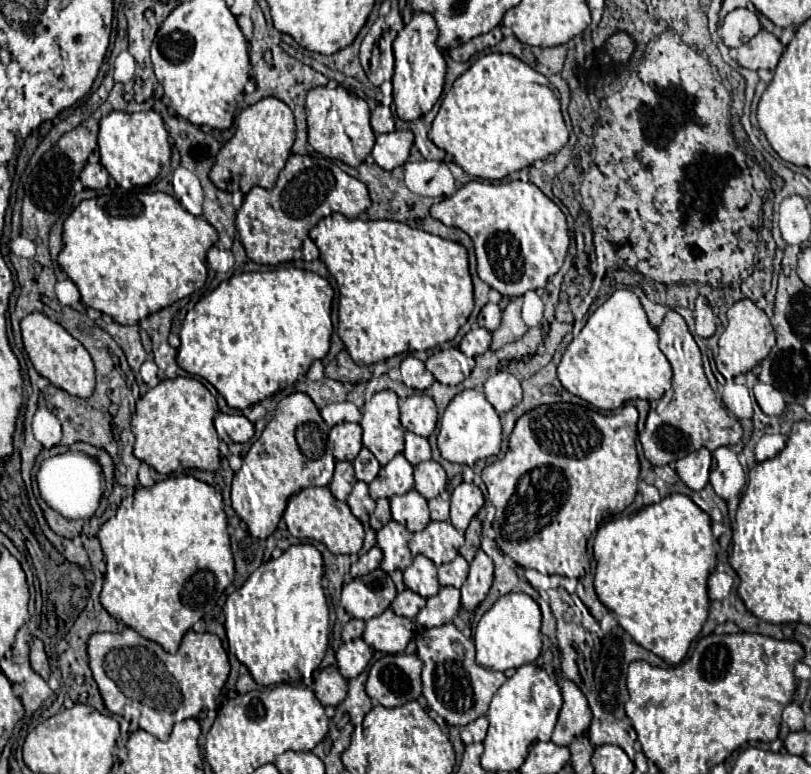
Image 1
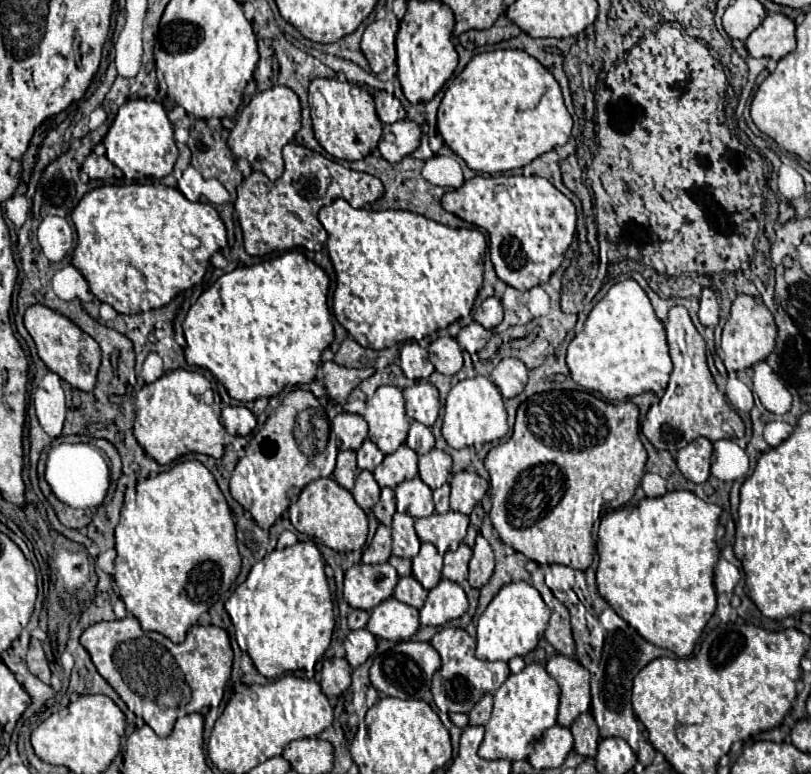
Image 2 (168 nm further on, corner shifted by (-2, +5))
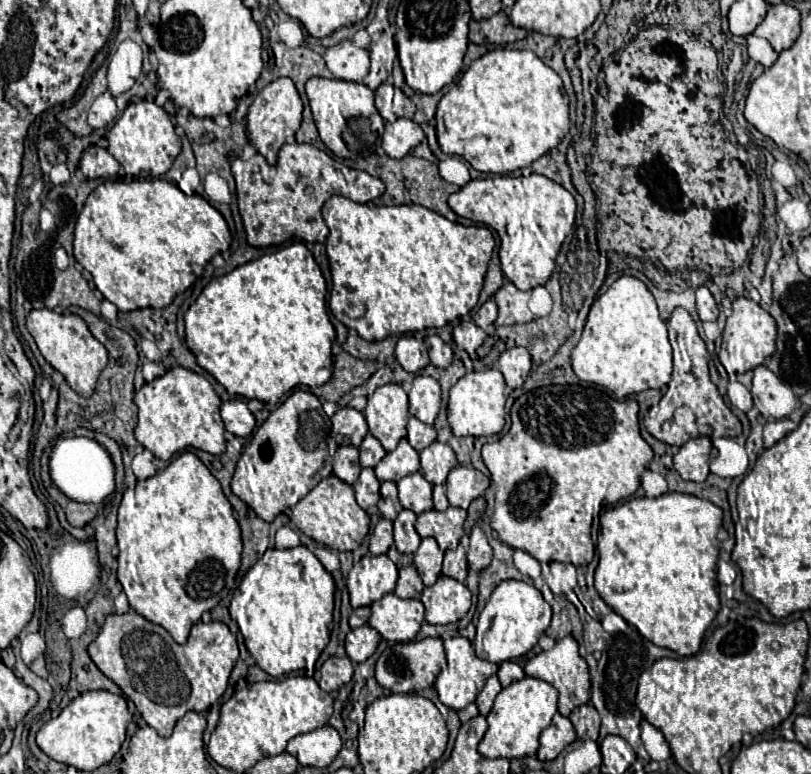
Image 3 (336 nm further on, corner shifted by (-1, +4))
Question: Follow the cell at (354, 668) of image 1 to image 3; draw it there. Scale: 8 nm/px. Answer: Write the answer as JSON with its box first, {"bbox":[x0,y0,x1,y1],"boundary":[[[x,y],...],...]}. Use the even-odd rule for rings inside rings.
{"bbox":[344,624,380,664],"boundary":[[[366,624],[366,626],[350,630],[348,636],[346,636],[344,646],[346,646],[348,658],[352,662],[360,664],[360,662],[366,662],[366,658],[374,654],[378,642],[380,642],[380,634]]]}

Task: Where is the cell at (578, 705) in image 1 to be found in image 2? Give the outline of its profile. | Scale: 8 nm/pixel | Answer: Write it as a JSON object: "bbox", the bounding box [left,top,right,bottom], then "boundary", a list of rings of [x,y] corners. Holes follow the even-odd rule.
{"bbox":[547,655,591,727],"boundary":[[[553,655],[547,665],[547,673],[557,681],[561,687],[561,701],[559,701],[559,725],[569,727],[581,713],[587,713],[591,707],[591,693],[589,693],[589,671],[577,663],[577,659],[567,655]]]}

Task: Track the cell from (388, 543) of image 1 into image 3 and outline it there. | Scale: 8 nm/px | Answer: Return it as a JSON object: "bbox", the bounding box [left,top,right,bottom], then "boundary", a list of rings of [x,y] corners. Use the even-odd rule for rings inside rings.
{"bbox":[394,510,420,554],"boundary":[[[402,510],[394,520],[394,544],[402,554],[414,554],[420,546],[420,536],[414,530],[416,514],[412,510]]]}

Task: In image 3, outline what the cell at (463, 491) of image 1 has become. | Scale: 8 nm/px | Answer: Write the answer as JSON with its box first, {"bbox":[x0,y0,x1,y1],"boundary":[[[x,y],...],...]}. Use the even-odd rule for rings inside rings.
{"bbox":[446,466,490,510],"boundary":[[[456,466],[446,480],[446,488],[448,488],[446,494],[448,494],[450,506],[466,510],[472,500],[476,500],[486,492],[488,484],[490,484],[488,476],[482,474],[480,470]]]}

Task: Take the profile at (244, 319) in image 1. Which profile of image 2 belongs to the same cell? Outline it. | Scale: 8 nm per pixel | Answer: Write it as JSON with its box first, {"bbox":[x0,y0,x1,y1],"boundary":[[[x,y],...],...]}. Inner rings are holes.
{"bbox":[183,251,334,403],"boundary":[[[287,251],[275,259],[251,267],[237,267],[221,275],[201,297],[191,305],[183,331],[187,339],[185,359],[189,365],[203,367],[225,385],[227,393],[243,403],[259,397],[273,397],[285,387],[313,383],[321,365],[321,353],[334,340],[334,325],[327,305],[329,277],[325,271],[307,259],[301,251]]]}

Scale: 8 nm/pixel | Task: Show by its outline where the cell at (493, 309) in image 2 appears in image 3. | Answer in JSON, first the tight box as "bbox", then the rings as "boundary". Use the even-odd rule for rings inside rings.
{"bbox":[474,298,498,328],"boundary":[[[490,298],[490,300],[486,300],[486,302],[480,306],[480,310],[476,312],[474,324],[480,326],[480,328],[488,328],[490,324],[496,322],[496,318],[498,318],[498,306],[496,306],[496,302]]]}

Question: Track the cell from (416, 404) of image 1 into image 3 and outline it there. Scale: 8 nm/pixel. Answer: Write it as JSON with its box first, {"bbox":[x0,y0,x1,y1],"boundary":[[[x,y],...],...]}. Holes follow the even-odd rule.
{"bbox":[410,376,440,424],"boundary":[[[416,376],[412,382],[410,398],[410,414],[424,424],[434,424],[440,410],[440,384],[430,376]]]}

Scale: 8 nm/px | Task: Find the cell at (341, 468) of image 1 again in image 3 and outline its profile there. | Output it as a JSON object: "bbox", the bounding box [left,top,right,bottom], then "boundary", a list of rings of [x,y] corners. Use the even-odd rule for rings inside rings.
{"bbox":[334,446,360,484],"boundary":[[[342,446],[334,454],[334,476],[338,476],[346,484],[354,484],[360,474],[360,464],[358,464],[358,448],[352,446]]]}

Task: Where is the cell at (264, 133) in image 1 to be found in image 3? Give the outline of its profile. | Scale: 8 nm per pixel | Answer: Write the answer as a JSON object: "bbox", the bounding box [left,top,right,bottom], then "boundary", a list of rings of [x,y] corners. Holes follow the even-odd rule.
{"bbox":[246,78,302,166],"boundary":[[[278,78],[266,88],[262,88],[260,94],[254,98],[252,106],[248,108],[246,136],[250,144],[256,148],[256,152],[262,154],[270,166],[274,166],[278,160],[276,158],[278,150],[282,148],[282,144],[294,138],[296,130],[300,128],[300,122],[302,122],[302,100],[294,88],[294,82],[290,78]]]}

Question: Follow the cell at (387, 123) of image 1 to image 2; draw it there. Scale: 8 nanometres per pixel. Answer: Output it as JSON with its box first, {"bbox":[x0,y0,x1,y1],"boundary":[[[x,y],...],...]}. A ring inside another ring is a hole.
{"bbox":[375,91,407,123],"boundary":[[[375,91],[375,109],[383,123],[395,123],[407,117],[401,101],[387,91]]]}

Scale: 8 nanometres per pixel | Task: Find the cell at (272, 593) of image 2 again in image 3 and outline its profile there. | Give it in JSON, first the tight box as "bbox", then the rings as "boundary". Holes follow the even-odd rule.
{"bbox":[230,546,334,678],"boundary":[[[306,546],[266,550],[248,570],[230,602],[230,616],[244,636],[248,652],[274,678],[296,670],[305,670],[306,676],[313,677],[324,662],[319,657],[330,640],[332,612],[334,580]]]}

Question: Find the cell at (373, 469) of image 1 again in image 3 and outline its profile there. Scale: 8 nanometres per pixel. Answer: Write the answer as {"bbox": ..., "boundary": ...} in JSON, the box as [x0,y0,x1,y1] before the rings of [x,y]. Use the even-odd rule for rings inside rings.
{"bbox":[360,434,386,468],"boundary":[[[368,434],[366,438],[364,438],[364,442],[360,444],[360,466],[362,468],[374,468],[384,456],[386,456],[386,450],[382,448],[382,444],[372,436],[372,434]]]}

